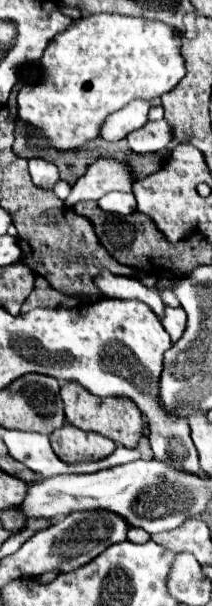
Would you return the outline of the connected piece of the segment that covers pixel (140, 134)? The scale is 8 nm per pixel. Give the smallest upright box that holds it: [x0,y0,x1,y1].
[127,119,173,153]

